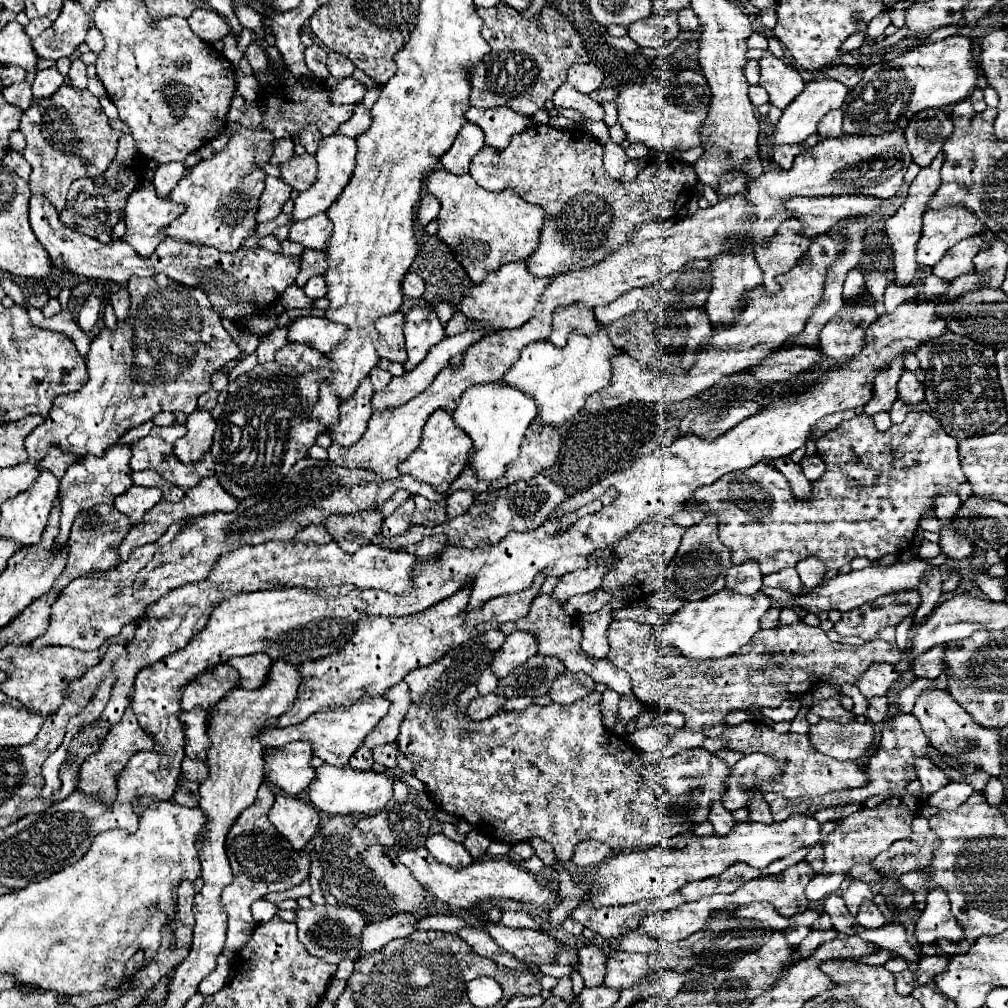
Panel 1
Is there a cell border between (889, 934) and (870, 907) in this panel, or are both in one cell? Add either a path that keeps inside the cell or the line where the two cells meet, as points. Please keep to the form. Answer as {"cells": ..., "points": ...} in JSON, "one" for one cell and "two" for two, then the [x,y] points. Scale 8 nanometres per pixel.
{"cells":"two","points":[[856,923],[868,929],[879,929],[885,926],[885,924],[887,924],[888,922]]}

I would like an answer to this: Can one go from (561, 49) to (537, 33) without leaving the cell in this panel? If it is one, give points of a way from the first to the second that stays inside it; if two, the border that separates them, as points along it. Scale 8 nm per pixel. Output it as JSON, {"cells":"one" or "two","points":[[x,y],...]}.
{"cells":"one","points":[[554,52]]}

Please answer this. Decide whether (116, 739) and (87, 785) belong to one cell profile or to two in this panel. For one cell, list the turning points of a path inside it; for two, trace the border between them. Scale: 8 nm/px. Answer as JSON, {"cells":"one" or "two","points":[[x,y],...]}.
{"cells":"one","points":[[110,747],[95,768]]}

